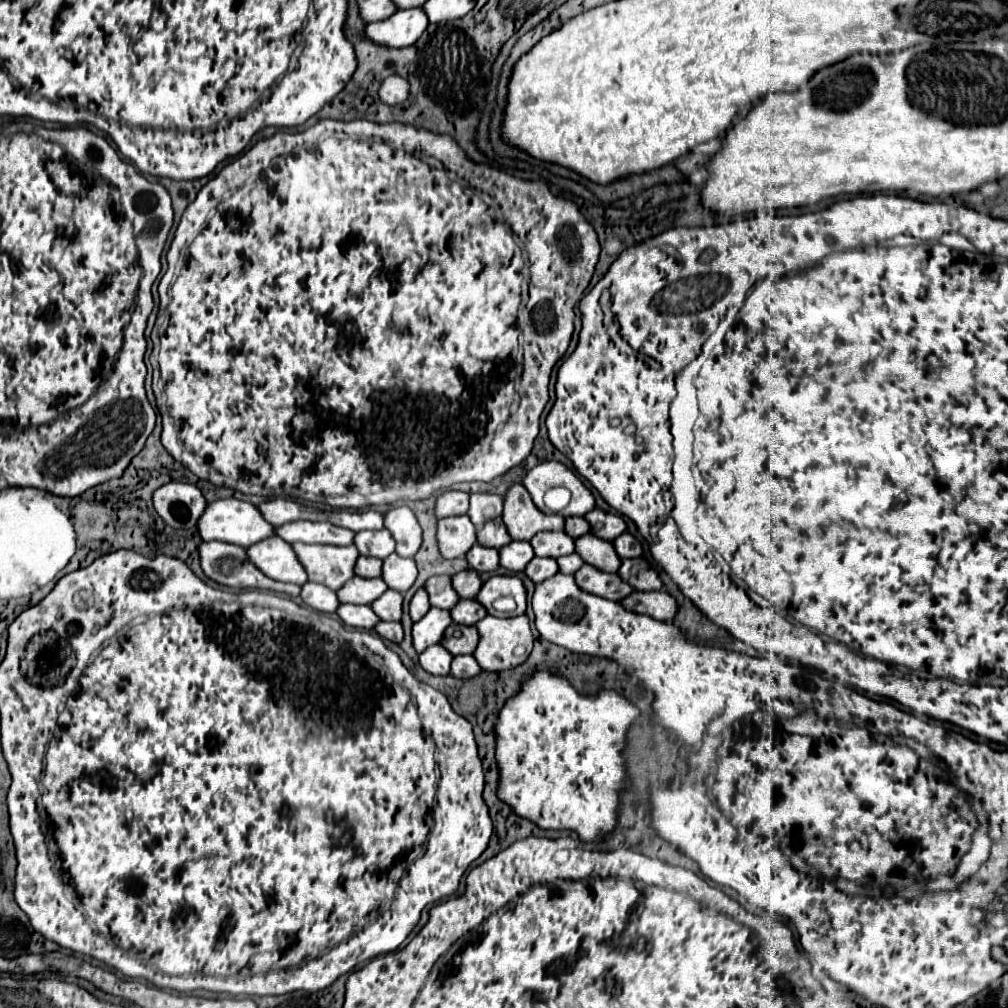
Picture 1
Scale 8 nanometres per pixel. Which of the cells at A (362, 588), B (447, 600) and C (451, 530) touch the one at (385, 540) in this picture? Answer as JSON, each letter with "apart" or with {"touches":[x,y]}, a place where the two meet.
{"A":"apart","B":"apart","C":"apart"}

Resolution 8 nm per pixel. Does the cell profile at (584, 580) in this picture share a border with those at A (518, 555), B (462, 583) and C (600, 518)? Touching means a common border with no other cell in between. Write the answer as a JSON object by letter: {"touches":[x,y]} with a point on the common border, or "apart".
{"A":"apart","B":"apart","C":"apart"}

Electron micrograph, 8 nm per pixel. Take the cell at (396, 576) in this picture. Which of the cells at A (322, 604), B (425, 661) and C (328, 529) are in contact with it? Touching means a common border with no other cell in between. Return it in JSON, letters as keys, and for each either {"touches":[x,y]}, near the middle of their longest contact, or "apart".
{"A":"apart","B":"apart","C":"apart"}

